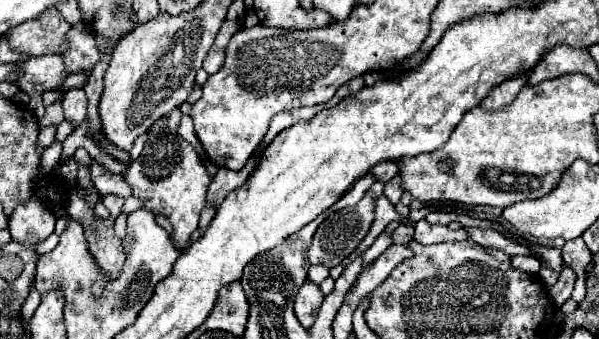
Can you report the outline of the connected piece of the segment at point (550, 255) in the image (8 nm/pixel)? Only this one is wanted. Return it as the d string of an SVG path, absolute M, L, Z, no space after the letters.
M529 247L535 255L539 255L539 259L547 261L555 273L561 273L563 269L563 257L561 257L561 249L547 249L547 247Z

